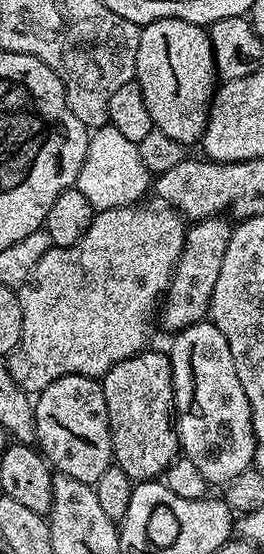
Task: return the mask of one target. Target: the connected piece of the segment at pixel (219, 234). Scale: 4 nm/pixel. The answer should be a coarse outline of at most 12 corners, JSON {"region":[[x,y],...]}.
{"region":[[225,216],[186,229],[159,303],[160,329],[208,315],[233,226]]}

